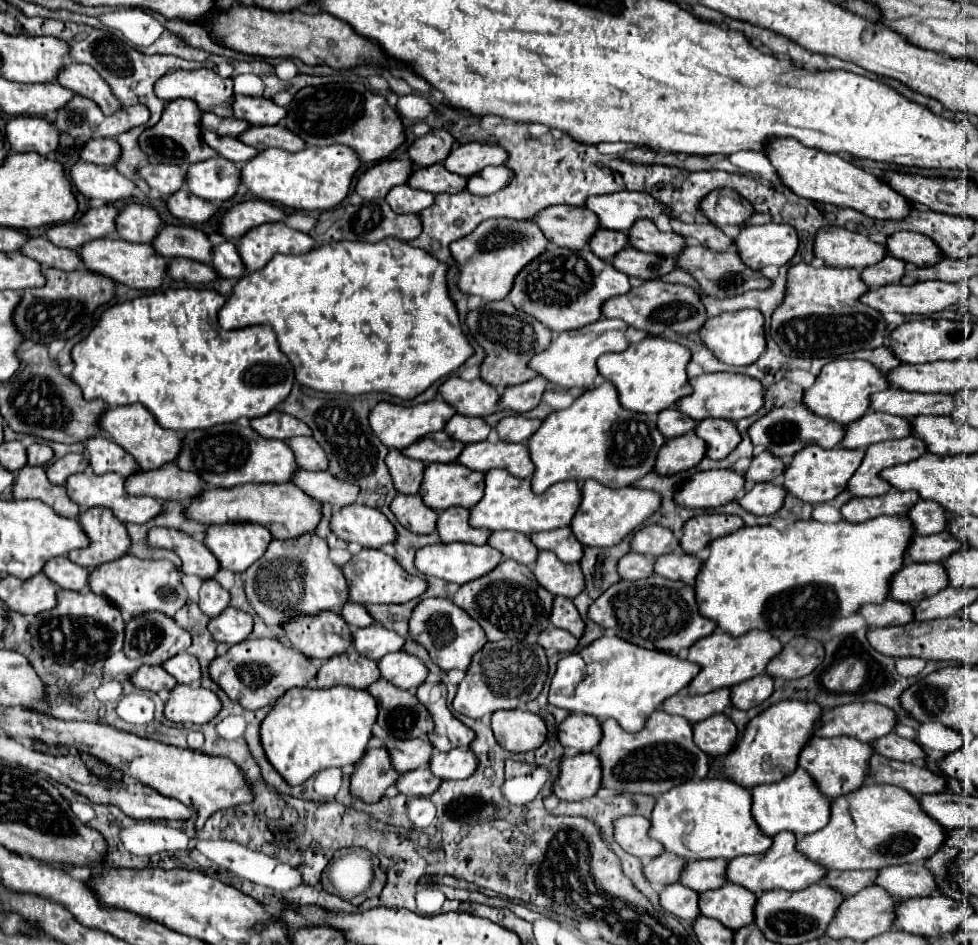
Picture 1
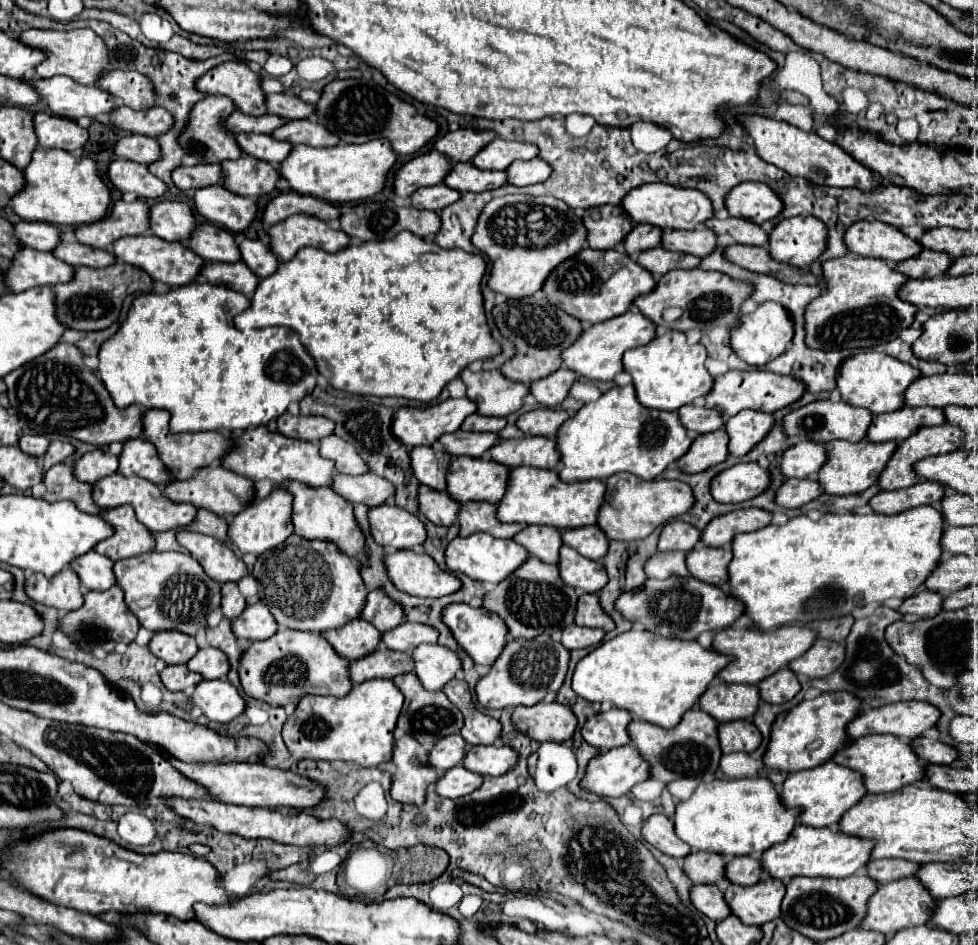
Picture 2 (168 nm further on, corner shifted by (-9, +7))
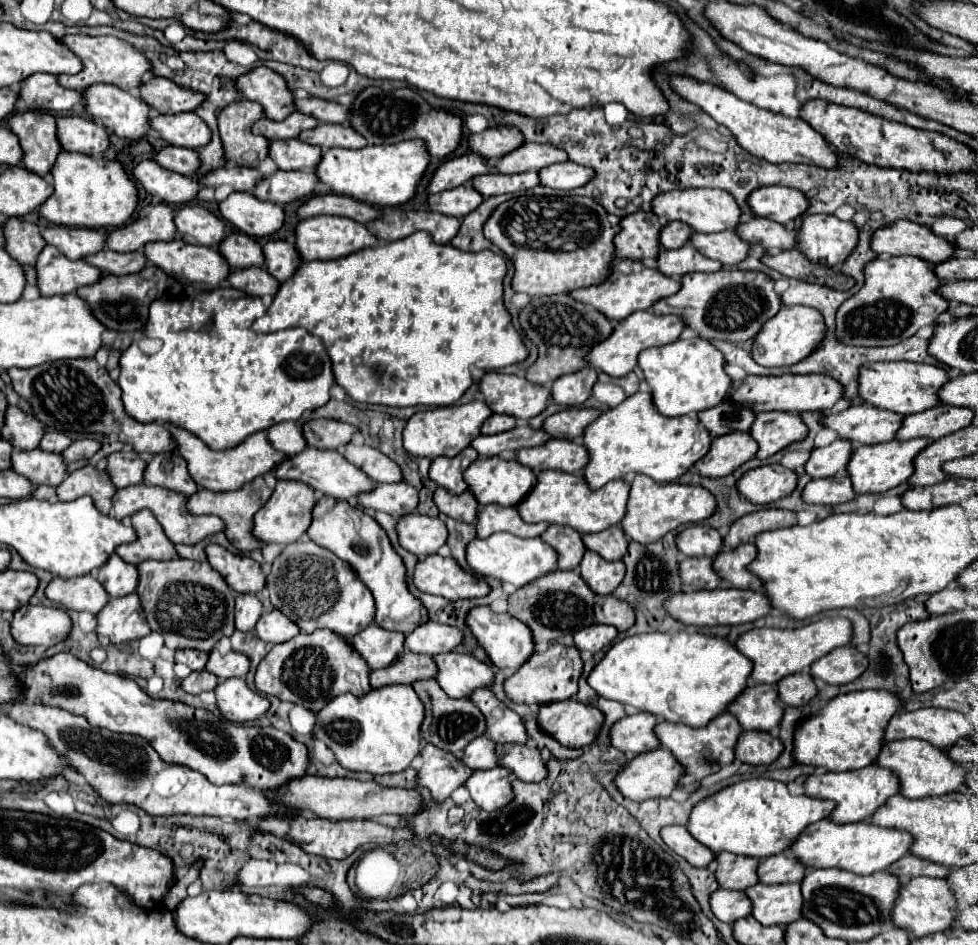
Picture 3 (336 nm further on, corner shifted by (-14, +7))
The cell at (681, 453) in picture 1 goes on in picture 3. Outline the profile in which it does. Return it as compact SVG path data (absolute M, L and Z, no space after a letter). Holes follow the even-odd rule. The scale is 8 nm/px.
M734 432L718 436L712 440L708 454L694 464L700 476L720 478L734 472L740 464L750 460L756 454L756 442L748 432Z

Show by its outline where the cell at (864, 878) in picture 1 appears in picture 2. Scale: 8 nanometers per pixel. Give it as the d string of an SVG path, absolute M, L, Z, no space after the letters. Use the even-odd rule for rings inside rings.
M887 858L887 860L871 860L867 864L867 874L873 880L877 880L879 884L885 884L885 882L901 880L907 876L915 876L919 868L921 868L921 864L917 864L917 862Z

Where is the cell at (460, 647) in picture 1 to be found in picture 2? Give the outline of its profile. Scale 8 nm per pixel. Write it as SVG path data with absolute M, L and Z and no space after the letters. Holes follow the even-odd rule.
M451 604L443 610L443 620L451 628L459 646L473 658L475 664L491 666L497 660L497 654L501 654L501 650L505 648L509 630L497 614L493 614L485 608L471 608L469 604Z

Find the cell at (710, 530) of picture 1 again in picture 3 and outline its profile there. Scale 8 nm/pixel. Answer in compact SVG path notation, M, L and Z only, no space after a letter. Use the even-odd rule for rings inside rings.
M758 510L738 518L738 522L734 522L734 526L728 528L728 534L722 538L722 544L730 550L742 542L750 542L760 532L786 528L792 524L796 524L796 514L790 510Z

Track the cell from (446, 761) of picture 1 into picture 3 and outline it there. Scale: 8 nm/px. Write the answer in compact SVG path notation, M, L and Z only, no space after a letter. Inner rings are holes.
M502 744L498 764L524 782L540 782L546 776L540 750L530 744Z

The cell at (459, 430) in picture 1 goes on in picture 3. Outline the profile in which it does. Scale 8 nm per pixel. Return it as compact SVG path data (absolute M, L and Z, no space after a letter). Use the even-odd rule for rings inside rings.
M492 414L484 424L482 424L482 434L500 434L506 430L512 430L516 424L516 420L512 416L504 416L504 414Z

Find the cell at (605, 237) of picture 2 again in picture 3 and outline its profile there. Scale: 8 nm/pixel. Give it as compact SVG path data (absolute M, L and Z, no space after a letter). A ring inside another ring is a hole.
M634 212L620 220L620 232L614 236L616 258L656 258L658 256L658 216L654 212Z

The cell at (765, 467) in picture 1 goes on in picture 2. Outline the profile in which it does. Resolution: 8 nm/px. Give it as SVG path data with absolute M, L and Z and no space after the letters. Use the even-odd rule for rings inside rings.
M799 442L781 454L781 472L787 478L815 476L825 462L825 446L817 442Z

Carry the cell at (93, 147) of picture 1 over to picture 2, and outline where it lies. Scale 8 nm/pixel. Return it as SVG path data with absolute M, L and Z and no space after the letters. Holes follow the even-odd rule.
M133 134L133 136L125 136L123 140L117 142L115 154L119 158L127 158L127 160L133 160L139 164L151 164L151 162L161 160L161 146L157 144L155 138Z

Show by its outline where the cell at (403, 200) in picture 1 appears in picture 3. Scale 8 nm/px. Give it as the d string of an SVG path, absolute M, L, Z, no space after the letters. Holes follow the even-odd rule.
M462 184L454 190L430 194L428 196L428 206L434 212L442 212L446 216L462 218L470 210L474 210L474 206L478 206L482 200L484 200L484 196L478 194L470 184Z

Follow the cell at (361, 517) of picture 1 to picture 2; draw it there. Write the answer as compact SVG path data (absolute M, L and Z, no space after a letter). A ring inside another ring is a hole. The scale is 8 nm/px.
M393 504L371 508L369 524L375 542L387 550L409 550L417 544L423 544L427 538L425 524L417 516Z

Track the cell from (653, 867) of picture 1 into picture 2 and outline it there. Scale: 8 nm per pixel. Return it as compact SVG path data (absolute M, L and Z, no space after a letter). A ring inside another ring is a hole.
M693 852L685 858L683 870L695 884L721 884L725 882L727 860L713 852Z

